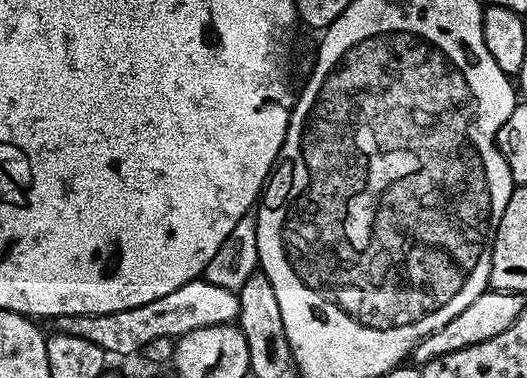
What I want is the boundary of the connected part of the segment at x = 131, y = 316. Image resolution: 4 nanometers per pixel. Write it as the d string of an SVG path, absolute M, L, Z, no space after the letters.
M204 277L194 278L188 284L180 284L176 292L152 300L152 304L140 304L140 308L128 308L124 312L107 314L69 314L53 319L52 326L57 333L68 336L80 336L96 344L108 356L114 354L141 355L142 350L152 340L161 338L180 339L196 328L209 326L228 326L237 323L240 312L240 300L235 291L220 288L217 284L207 282Z

